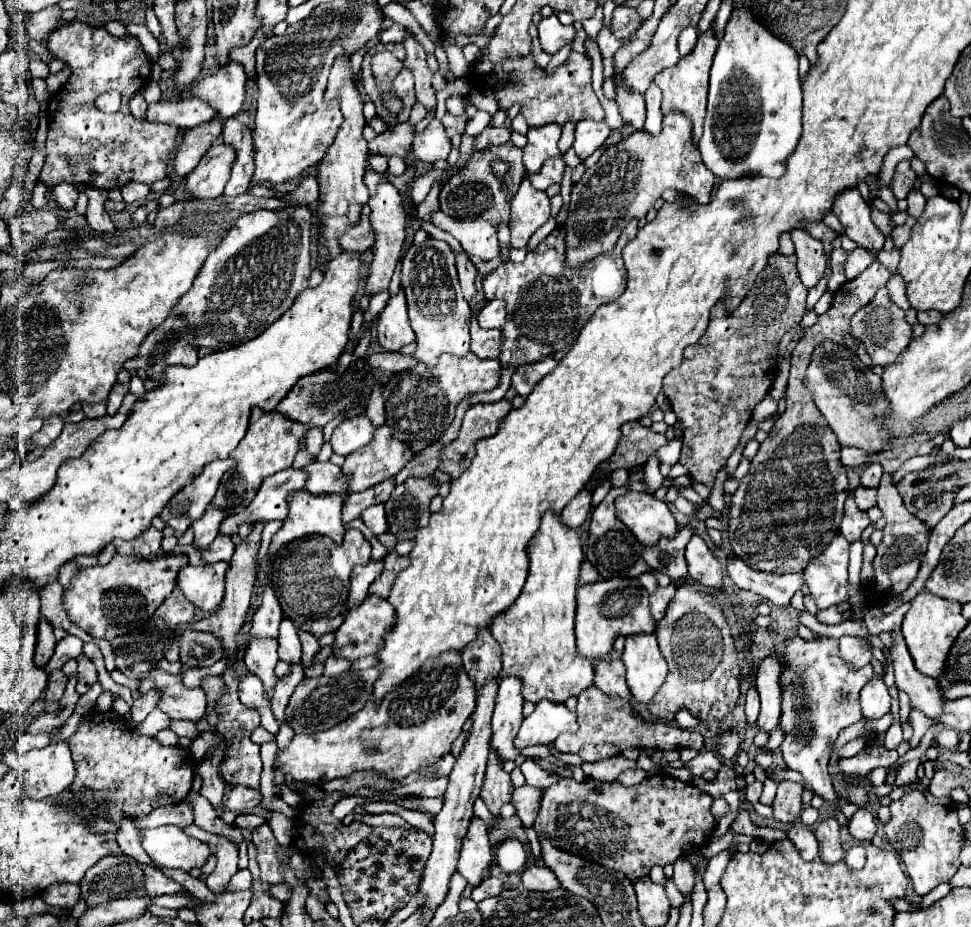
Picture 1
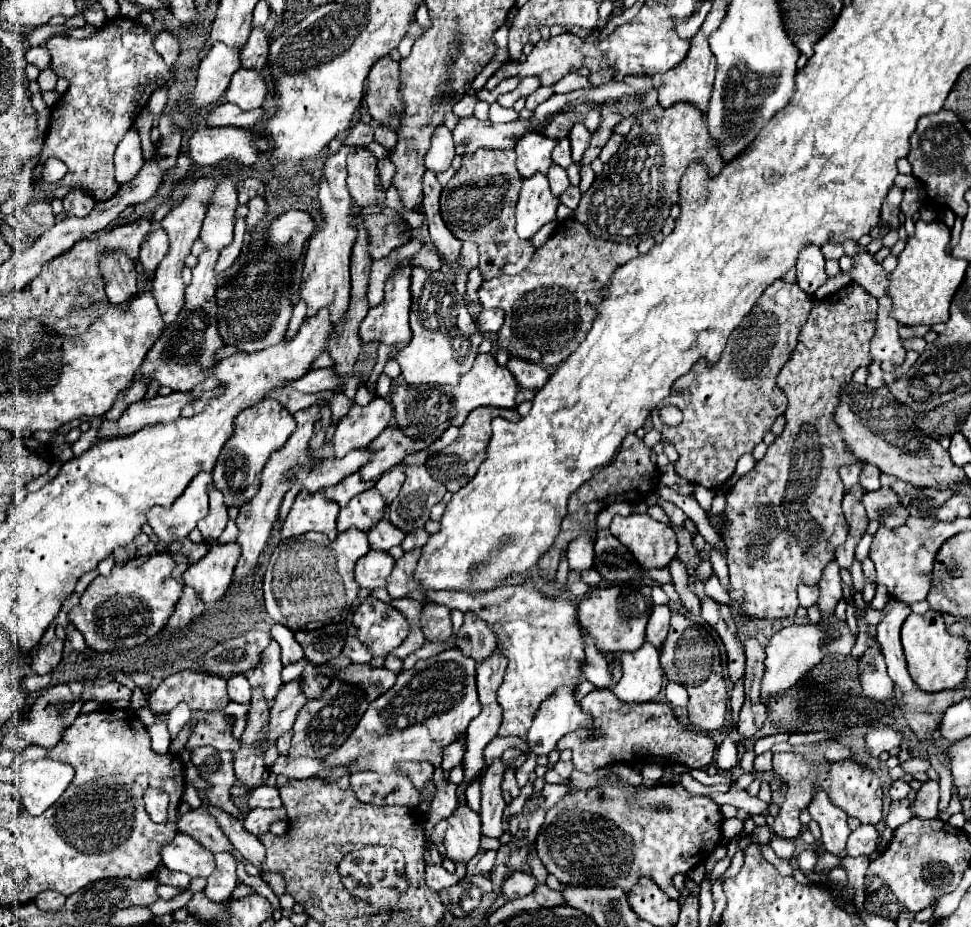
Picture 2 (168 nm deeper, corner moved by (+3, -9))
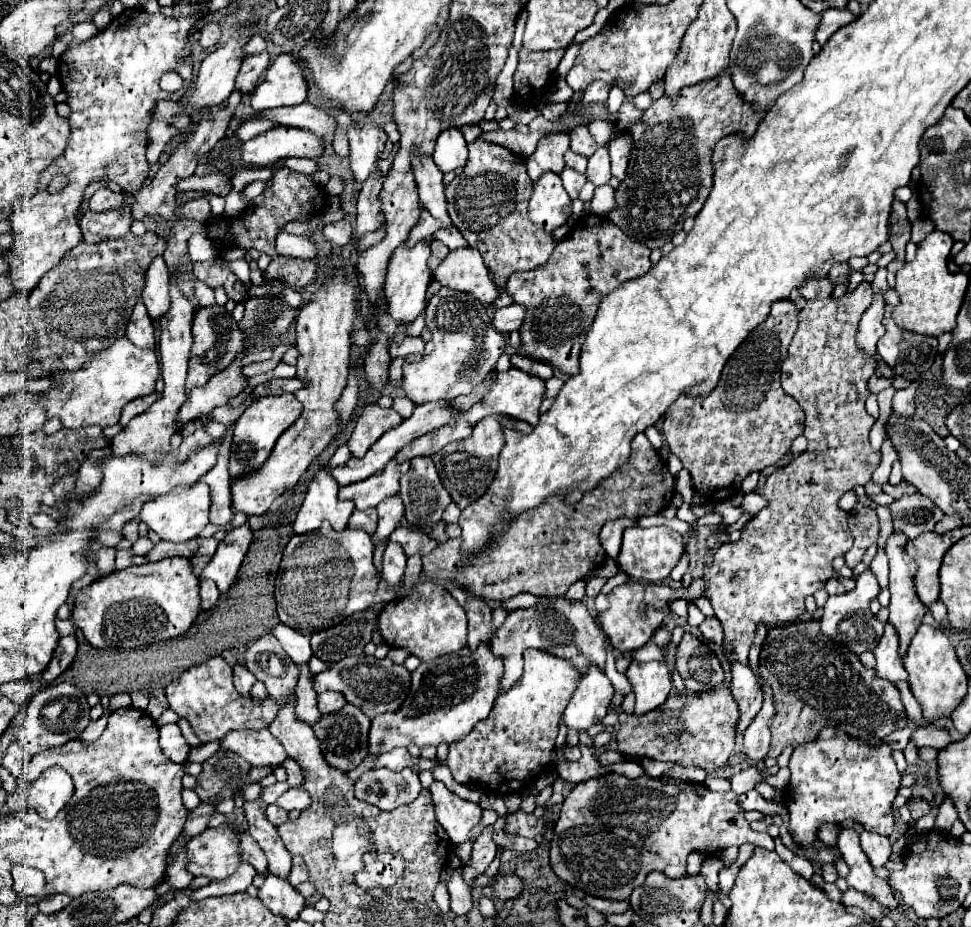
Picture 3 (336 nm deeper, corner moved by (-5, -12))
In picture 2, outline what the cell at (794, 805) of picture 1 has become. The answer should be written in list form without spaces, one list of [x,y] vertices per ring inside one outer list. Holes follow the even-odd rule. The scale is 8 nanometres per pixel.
[[[776,753],[774,755],[774,771],[780,779],[788,783],[786,801],[780,805],[778,815],[772,823],[772,833],[782,839],[796,839],[800,835],[800,811],[806,809],[812,801],[812,787],[820,787],[828,793],[830,801],[840,807],[848,817],[856,817],[862,823],[876,825],[882,819],[882,783],[870,769],[852,761],[838,763],[810,763],[798,753]],[[846,767],[846,769],[844,769]]]

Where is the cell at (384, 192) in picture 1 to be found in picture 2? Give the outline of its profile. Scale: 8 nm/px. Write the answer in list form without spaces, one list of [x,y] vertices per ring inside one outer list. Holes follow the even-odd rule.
[[[356,147],[354,155],[348,159],[348,187],[360,209],[372,205],[378,205],[380,209],[386,207],[386,191],[378,187],[376,157],[364,147]]]

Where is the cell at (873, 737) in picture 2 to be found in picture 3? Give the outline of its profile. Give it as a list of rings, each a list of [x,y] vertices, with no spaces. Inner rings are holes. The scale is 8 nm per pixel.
[[[926,726],[926,728],[918,728],[912,738],[912,742],[916,742],[918,746],[932,746],[936,750],[942,750],[948,742],[952,742],[948,728],[940,728],[940,726]]]

